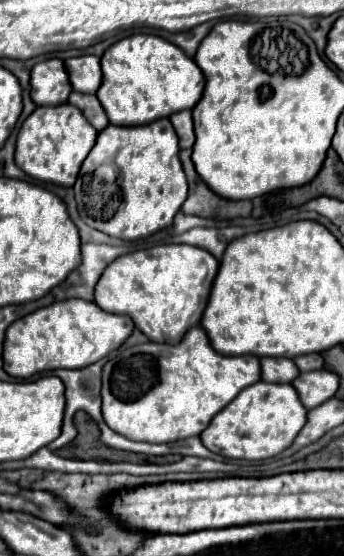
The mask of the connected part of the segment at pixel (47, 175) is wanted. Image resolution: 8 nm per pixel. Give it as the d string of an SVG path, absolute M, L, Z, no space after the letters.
M70 103L56 107L36 107L22 123L16 139L16 165L36 181L72 187L82 161L94 147L98 131Z

